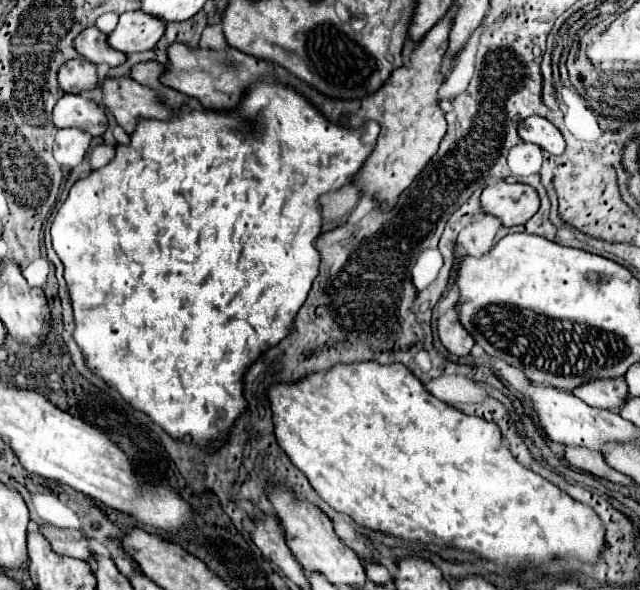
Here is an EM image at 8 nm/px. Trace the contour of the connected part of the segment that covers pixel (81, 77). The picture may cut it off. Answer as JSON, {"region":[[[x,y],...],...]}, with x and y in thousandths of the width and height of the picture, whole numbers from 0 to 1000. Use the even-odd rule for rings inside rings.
{"region":[[[133,98],[108,102],[105,108],[98,108],[92,115],[89,136],[92,136],[92,149],[105,159],[123,159],[130,153],[145,153],[155,142],[148,108],[136,105]]]}

